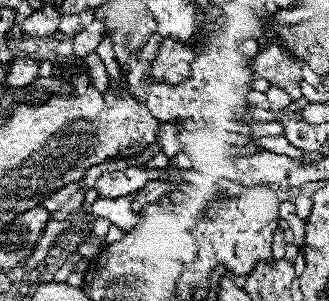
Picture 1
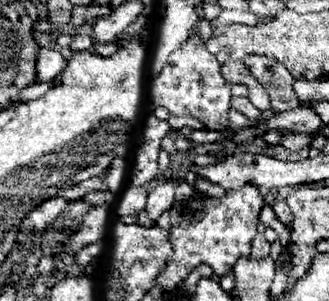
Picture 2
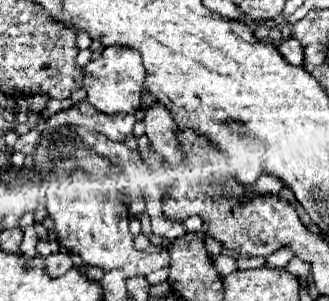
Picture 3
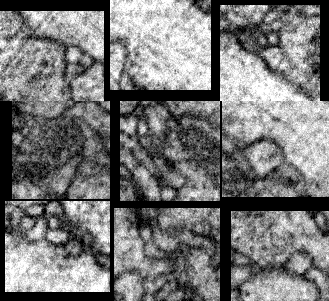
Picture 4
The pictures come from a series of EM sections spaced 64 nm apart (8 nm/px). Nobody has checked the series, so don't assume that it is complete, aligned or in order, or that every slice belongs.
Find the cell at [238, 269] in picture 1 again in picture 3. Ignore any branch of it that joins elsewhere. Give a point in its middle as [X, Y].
[94, 226]

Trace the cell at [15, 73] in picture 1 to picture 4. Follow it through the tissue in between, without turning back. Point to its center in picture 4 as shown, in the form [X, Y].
[272, 56]

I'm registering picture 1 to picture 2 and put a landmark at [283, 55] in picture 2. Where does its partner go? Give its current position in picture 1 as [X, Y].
[303, 51]

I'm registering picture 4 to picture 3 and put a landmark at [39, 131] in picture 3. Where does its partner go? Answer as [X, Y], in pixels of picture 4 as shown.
[45, 130]

